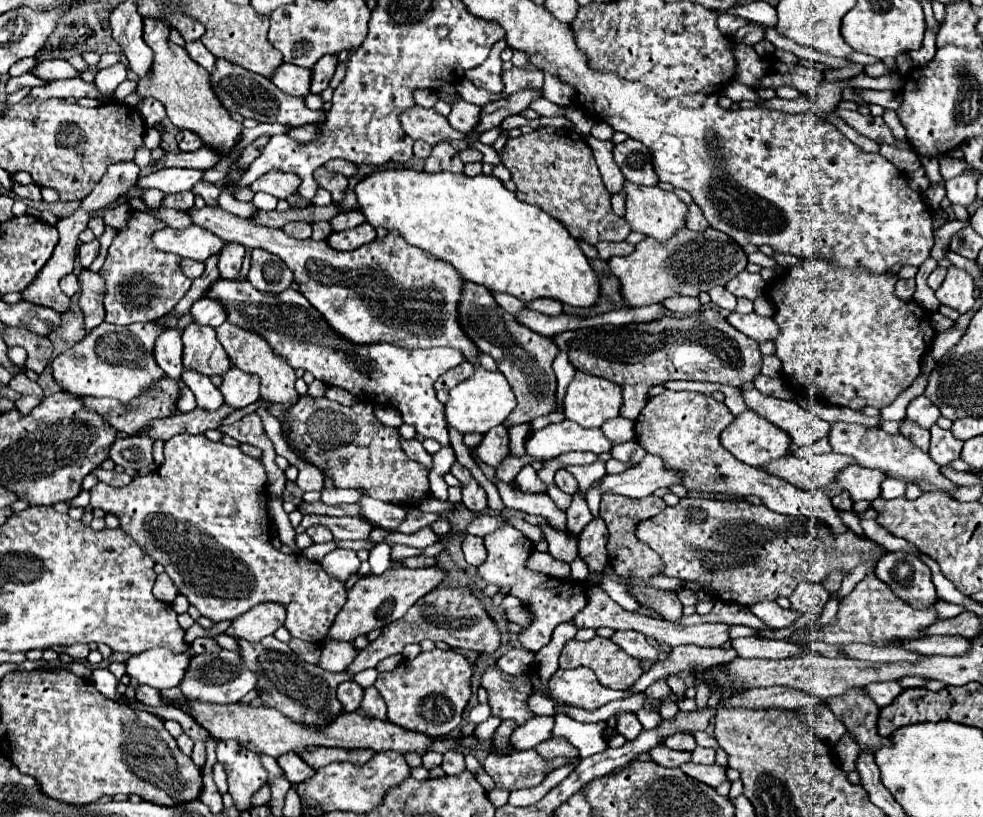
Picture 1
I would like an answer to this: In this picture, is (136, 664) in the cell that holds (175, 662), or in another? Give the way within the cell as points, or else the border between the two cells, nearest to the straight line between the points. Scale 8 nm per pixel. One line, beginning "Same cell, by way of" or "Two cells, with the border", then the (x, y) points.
Same cell, by way of (155, 667)

